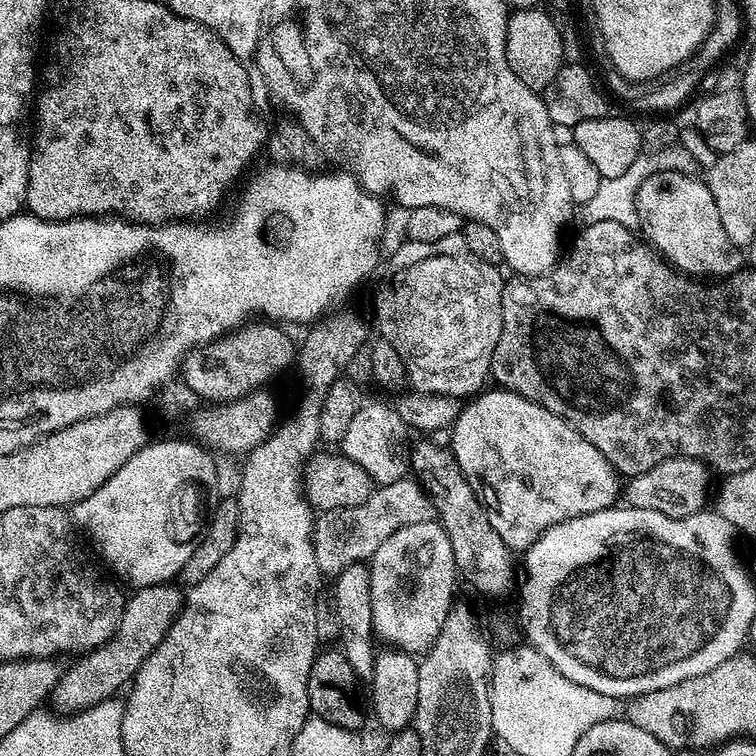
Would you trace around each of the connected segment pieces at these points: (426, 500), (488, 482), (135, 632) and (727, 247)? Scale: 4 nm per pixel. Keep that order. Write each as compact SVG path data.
M405 478L398 482L381 484L373 491L369 500L362 502L362 506L335 508L329 512L320 512L315 517L312 529L312 545L314 546L316 561L325 577L335 578L338 574L342 574L342 570L346 570L346 566L371 561L373 554L378 550L378 546L382 546L382 542L386 542L386 538L390 538L390 534L402 530L402 526L414 526L414 522L430 522L436 519L435 500L424 491L415 479Z
M503 386L493 387L493 392L489 390L481 391L479 394L473 395L461 407L460 412L456 416L455 422L450 425L450 433L452 432L452 444L450 443L450 451L456 457L456 464L464 471L464 476L469 482L477 482L481 480L484 483L484 492L482 488L482 499L484 501L484 509L490 518L490 526L494 526L494 530L498 530L502 542L506 542L506 546L513 550L527 550L537 538L546 530L550 530L555 524L566 522L570 518L578 518L586 514L594 514L603 508L613 507L617 503L618 497L622 492L622 480L611 462L601 452L595 448L590 442L586 442L586 438L582 438L582 434L578 434L578 430L562 419L558 414L554 414L550 410L546 410L540 404L534 403L533 400L527 400L525 396L520 396L517 392L510 392Z
M175 583L151 584L136 588L133 596L124 601L124 612L120 616L120 627L102 646L83 653L73 668L65 667L60 675L58 686L54 686L50 697L55 711L60 714L84 712L103 700L113 699L120 687L131 685L136 671L150 658L150 654L166 638L170 626L184 607L185 593Z
M656 172L642 182L636 195L636 209L640 215L639 227L644 228L648 243L673 268L693 278L723 278L740 271L741 249L726 234L714 194L710 194L707 183L696 174Z

